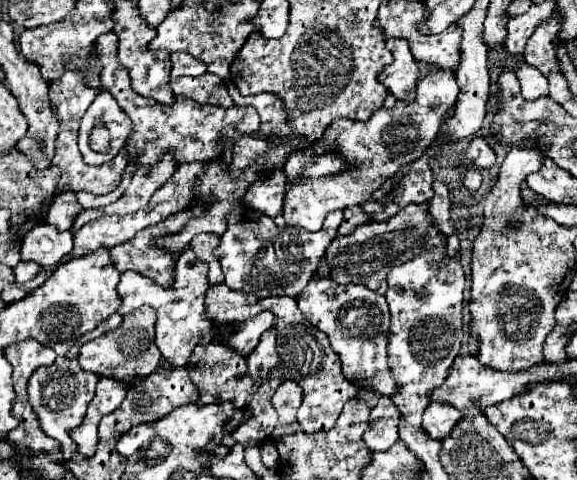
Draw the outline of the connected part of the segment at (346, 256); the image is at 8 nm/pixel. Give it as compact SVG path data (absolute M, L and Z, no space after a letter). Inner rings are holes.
M428 202L410 204L400 214L388 218L388 222L368 222L358 226L348 236L334 238L326 250L326 260L330 266L330 278L338 284L356 282L378 294L386 292L386 274L392 266L400 266L424 250L432 250L446 242L446 236L436 232L432 218L428 214Z

